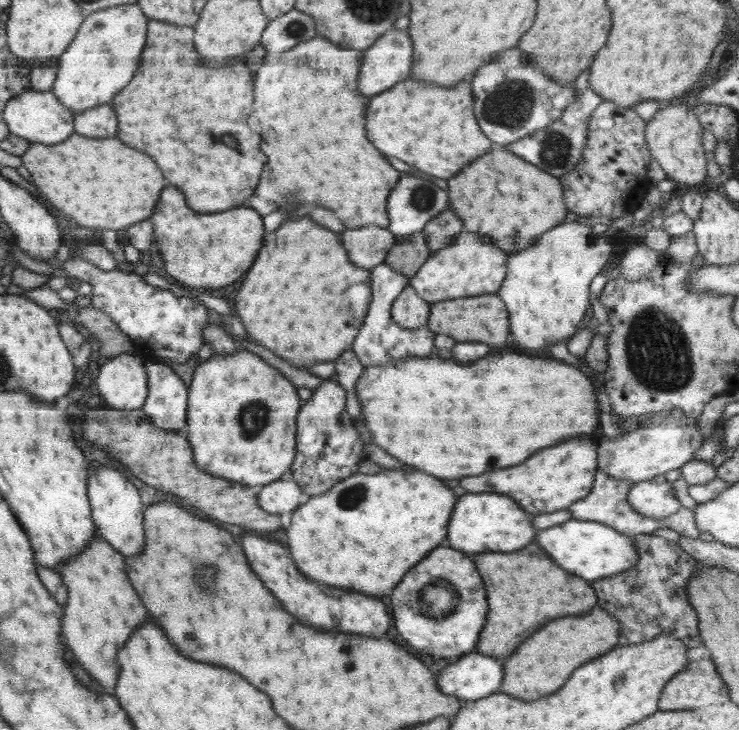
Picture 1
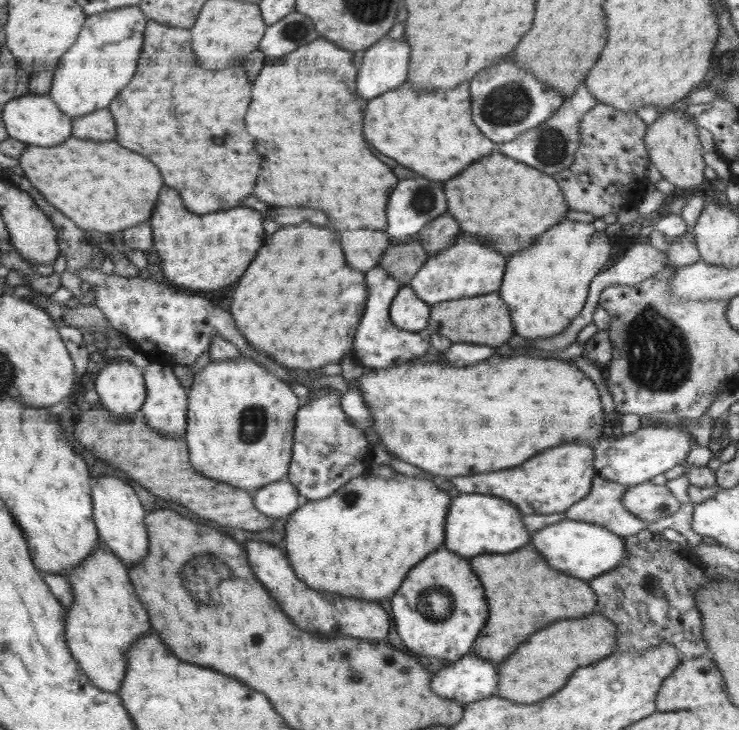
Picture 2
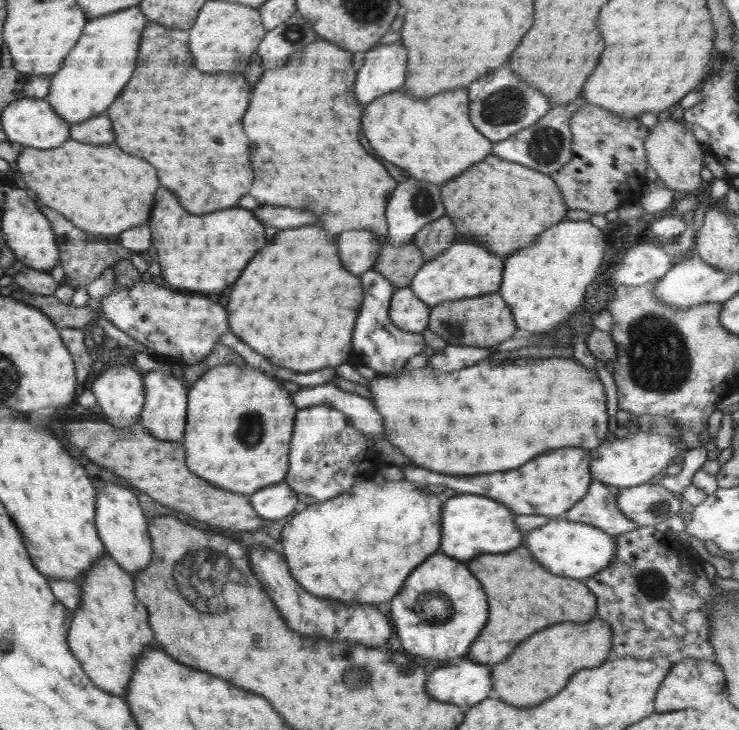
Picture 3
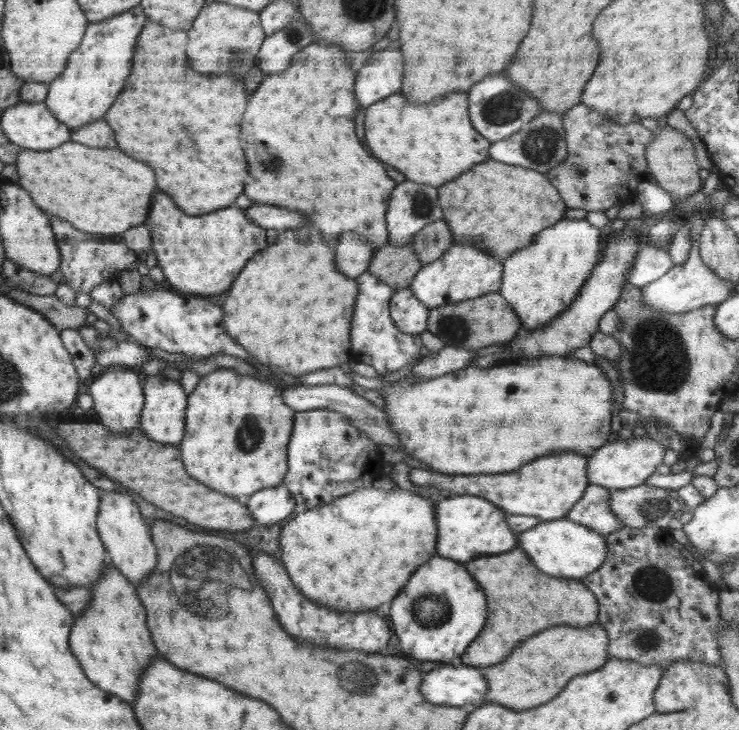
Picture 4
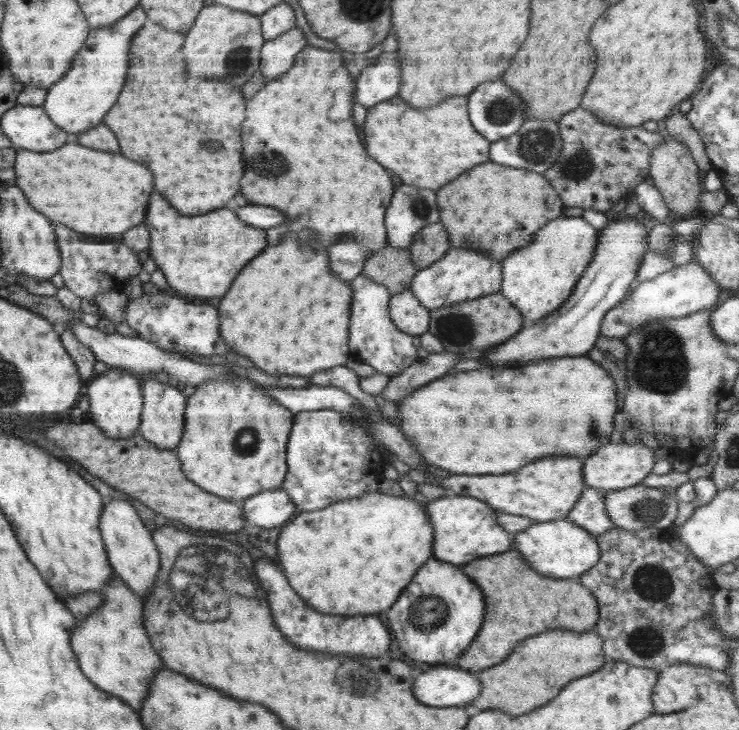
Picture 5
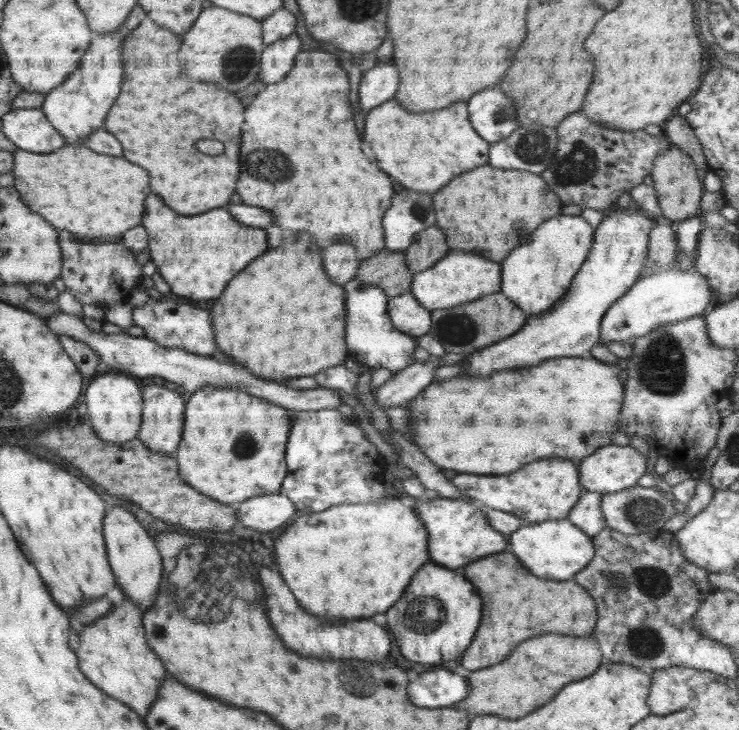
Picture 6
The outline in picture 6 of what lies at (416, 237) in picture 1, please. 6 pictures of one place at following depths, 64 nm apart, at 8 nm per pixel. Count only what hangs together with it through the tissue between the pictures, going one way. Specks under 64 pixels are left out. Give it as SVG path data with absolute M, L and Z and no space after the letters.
M384 247L379 253L360 262L356 279L368 285L379 286L391 299L410 291L413 275L407 267L403 251Z

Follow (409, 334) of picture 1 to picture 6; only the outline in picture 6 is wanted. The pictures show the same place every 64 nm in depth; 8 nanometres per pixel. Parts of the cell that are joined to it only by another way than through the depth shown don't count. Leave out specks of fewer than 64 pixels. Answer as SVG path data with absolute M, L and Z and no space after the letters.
M356 277L344 286L344 290L346 290L346 314L350 316L346 324L348 336L345 342L348 357L361 367L368 366L370 370L385 368L393 374L415 362L414 350L416 350L417 337L396 330L388 316L389 298L384 290L376 285L362 283Z

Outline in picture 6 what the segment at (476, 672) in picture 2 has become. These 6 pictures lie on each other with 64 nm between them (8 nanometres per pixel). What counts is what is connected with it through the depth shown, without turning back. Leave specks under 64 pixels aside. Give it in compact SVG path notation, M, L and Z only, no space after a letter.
M443 666L430 672L413 676L408 688L408 701L418 708L452 707L468 696L470 683L467 676L460 676Z

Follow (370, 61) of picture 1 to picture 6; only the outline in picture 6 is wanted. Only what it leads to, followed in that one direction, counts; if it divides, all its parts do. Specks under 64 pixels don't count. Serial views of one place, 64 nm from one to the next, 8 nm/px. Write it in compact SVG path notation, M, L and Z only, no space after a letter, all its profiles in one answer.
M381 60L374 68L364 71L358 90L361 109L368 112L383 102L394 99L398 84L398 68L386 60Z

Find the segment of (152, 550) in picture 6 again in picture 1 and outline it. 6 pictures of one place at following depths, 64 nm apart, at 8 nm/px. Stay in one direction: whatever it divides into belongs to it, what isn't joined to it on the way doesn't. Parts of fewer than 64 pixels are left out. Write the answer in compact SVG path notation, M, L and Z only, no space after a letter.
M101 465L88 477L88 500L91 516L95 524L96 534L110 543L114 550L127 556L140 554L144 546L144 530L142 530L142 502L138 489L118 468Z

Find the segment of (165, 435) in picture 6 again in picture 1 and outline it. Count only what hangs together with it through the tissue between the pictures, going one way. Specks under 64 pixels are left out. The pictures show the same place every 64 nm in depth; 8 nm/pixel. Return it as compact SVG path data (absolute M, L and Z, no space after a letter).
M146 361L148 396L141 406L155 428L185 430L187 426L188 390L175 368L166 362Z

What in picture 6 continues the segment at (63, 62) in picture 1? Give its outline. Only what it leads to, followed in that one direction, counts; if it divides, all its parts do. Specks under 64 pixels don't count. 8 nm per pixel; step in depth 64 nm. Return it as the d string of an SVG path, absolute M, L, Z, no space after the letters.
M138 4L130 11L126 21L118 27L118 31L112 31L112 33L92 31L92 43L80 59L80 65L78 65L76 72L68 75L62 84L45 96L41 110L52 127L56 128L56 131L64 137L66 144L84 144L84 139L96 128L102 126L110 106L118 98L118 92L120 92L120 86L124 80L122 42L128 32L138 28L146 18L146 12Z

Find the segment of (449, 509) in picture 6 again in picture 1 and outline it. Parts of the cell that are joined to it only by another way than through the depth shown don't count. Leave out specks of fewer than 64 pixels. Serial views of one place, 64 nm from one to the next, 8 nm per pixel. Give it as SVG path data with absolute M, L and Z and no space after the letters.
M500 493L466 494L462 496L448 522L445 543L464 552L512 552L530 544L536 536L532 528L533 514L524 512L516 499Z

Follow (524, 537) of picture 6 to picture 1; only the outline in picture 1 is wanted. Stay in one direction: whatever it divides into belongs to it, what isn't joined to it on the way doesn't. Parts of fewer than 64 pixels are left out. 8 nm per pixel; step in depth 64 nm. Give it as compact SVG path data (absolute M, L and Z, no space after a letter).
M570 519L564 524L542 530L536 536L536 542L554 558L558 566L584 580L596 581L618 575L628 568L636 566L638 551L633 535L626 535L601 522Z

